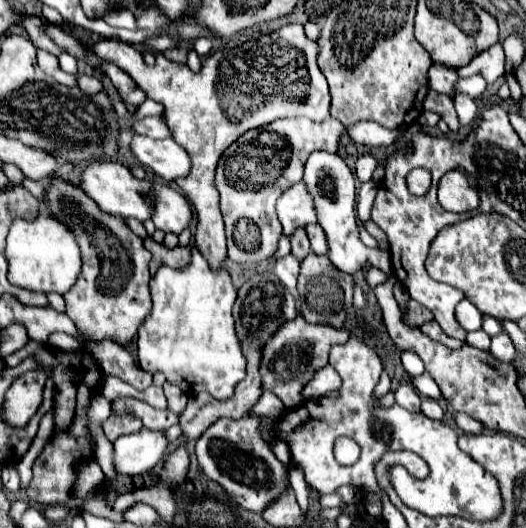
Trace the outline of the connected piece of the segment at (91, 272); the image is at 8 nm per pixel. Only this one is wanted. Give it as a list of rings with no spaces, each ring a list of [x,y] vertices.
[[[55,179],[49,185],[45,209],[49,209],[49,213],[57,213],[57,217],[61,217],[61,221],[65,221],[77,233],[77,241],[81,245],[81,277],[73,289],[63,295],[65,313],[75,323],[79,337],[85,343],[109,339],[119,345],[127,345],[151,309],[151,253],[145,249],[143,239],[137,237],[121,217],[97,209],[97,205],[85,197],[85,193],[81,193],[81,187],[69,185],[61,179]]]

